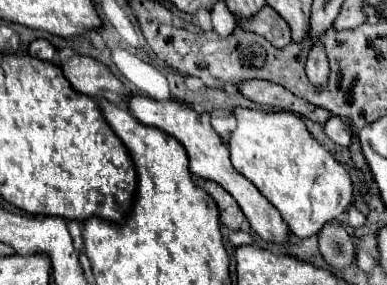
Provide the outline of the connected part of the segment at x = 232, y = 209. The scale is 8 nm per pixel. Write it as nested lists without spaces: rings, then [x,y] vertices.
[[[197,177],[195,183],[197,183],[201,189],[205,189],[205,191],[215,199],[215,203],[217,203],[217,207],[219,207],[221,223],[223,223],[227,229],[231,229],[231,231],[241,229],[241,223],[245,221],[245,215],[243,215],[241,207],[237,205],[237,201],[235,201],[219,183],[215,183],[215,181],[211,181],[211,179]]]

